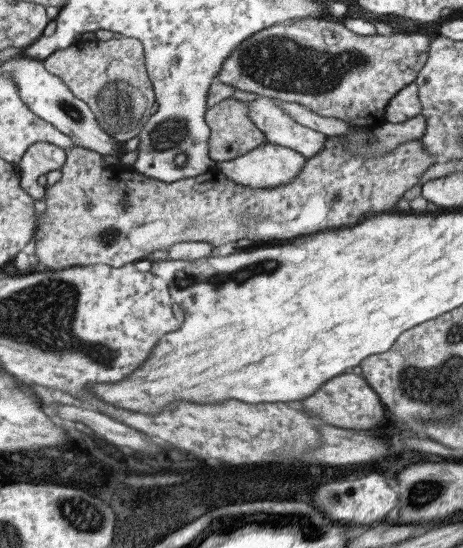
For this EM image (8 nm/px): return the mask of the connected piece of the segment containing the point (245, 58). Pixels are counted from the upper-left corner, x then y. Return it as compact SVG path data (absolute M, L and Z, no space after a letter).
M303 18L300 20L289 21L287 23L281 22L275 25L271 25L254 33L251 37L244 39L228 55L225 59L221 69L217 72L215 80L219 80L225 85L233 86L234 89L240 89L241 91L248 91L249 93L255 93L265 98L272 98L276 100L286 101L289 103L298 103L303 107L308 107L311 111L314 111L317 115L323 117L334 117L347 123L352 123L357 127L367 127L369 131L373 128L379 127L384 124L384 109L387 102L402 88L409 85L416 78L417 72L421 69L421 66L425 63L429 45L429 37L425 35L403 35L403 33L393 33L389 36L382 36L380 34L357 36L352 31L349 31L343 23L339 20L331 18Z

